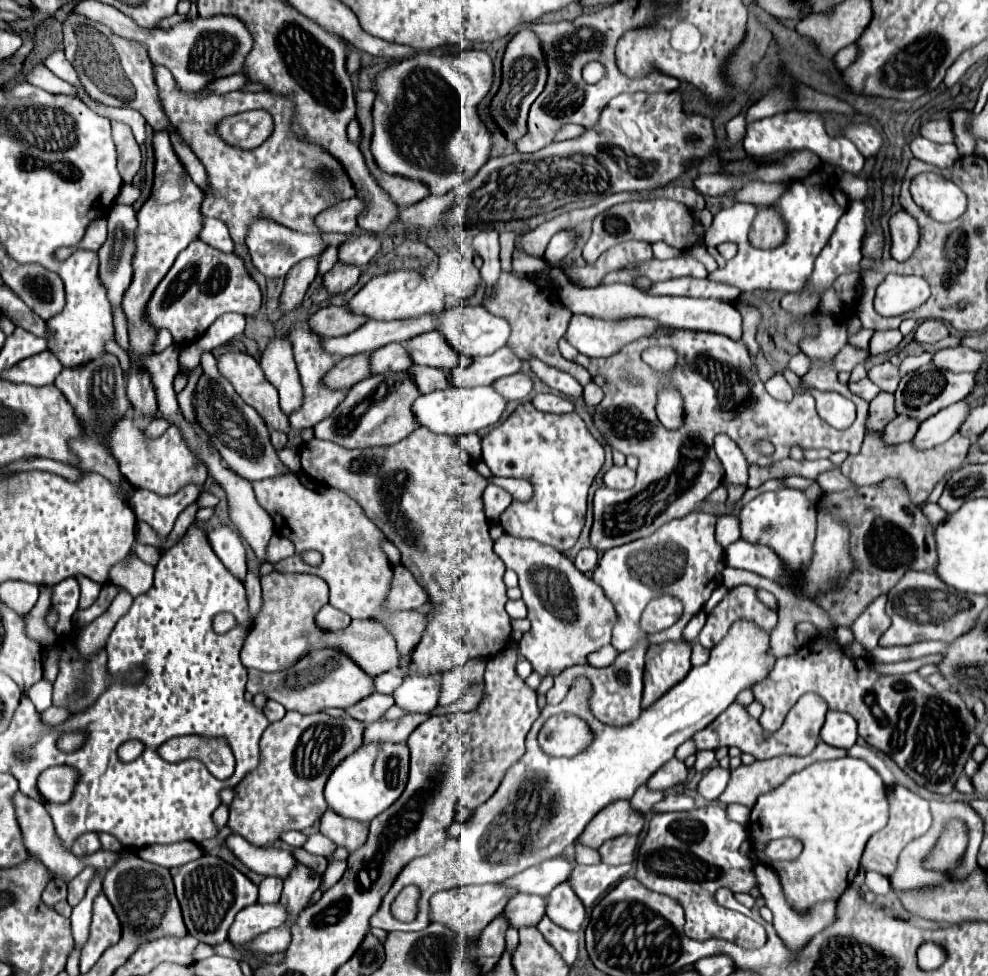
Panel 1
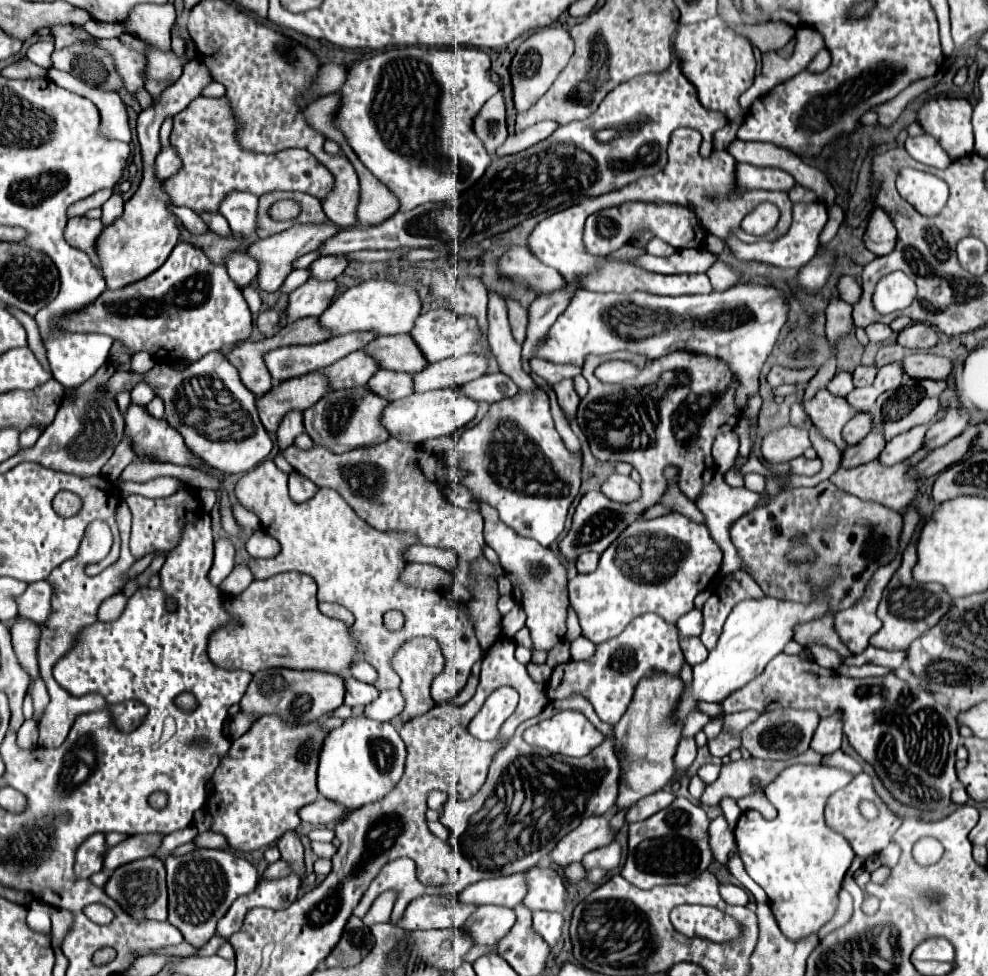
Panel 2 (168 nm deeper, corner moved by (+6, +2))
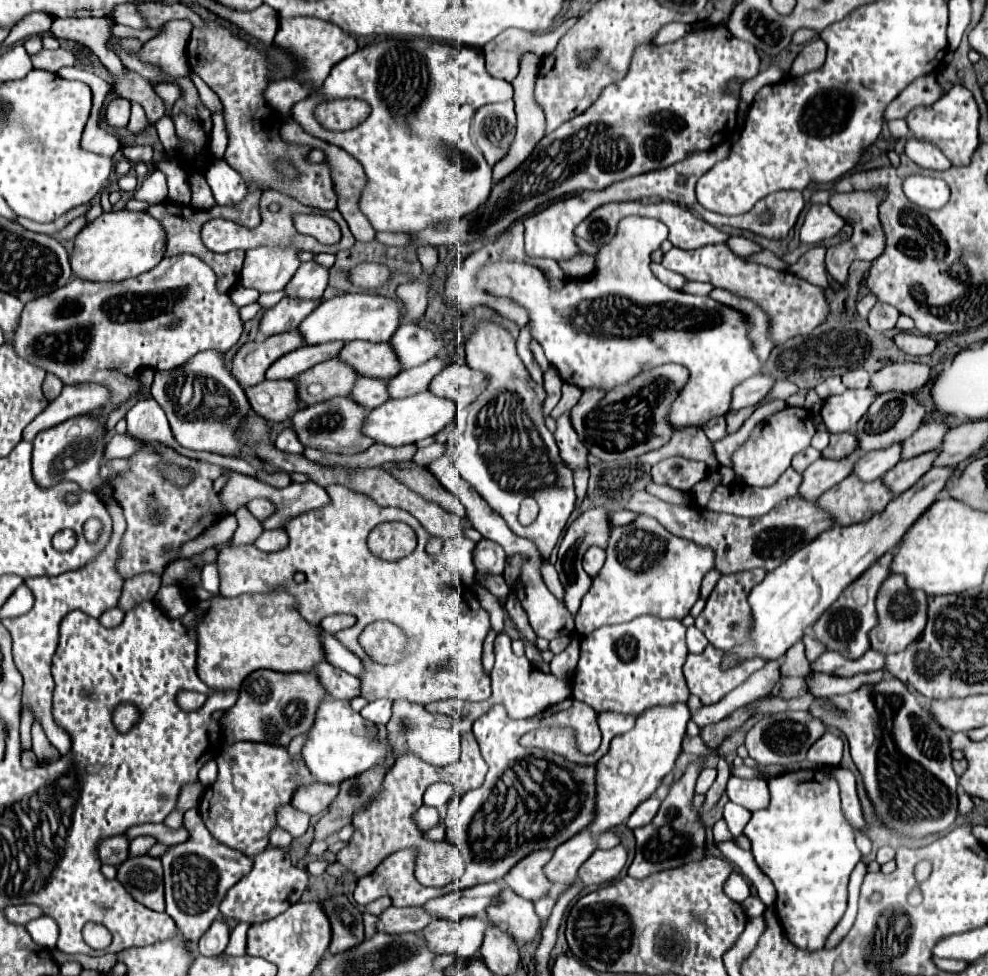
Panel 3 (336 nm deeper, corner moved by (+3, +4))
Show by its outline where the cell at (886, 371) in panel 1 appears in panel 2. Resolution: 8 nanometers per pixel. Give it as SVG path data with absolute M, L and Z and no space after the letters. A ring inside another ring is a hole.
M864 365L856 367L854 373L852 373L852 377L854 377L854 385L856 385L856 387L870 385L870 383L874 381L874 377L876 377L876 371L878 371L878 367L864 367Z

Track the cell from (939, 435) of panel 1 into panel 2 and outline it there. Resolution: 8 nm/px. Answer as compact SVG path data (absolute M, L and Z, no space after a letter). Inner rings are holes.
M920 425L916 429L910 429L906 433L894 437L892 441L886 443L882 453L878 455L878 461L882 461L882 465L886 465L886 467L906 461L906 457L912 457L922 447L926 429L928 429L928 425Z

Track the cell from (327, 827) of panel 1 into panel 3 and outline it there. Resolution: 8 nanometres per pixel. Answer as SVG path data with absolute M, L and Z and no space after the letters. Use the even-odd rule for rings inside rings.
M313 783L309 787L303 787L293 795L293 807L307 813L307 815L319 815L329 809L329 805L335 801L339 793L339 787L327 787L323 783Z

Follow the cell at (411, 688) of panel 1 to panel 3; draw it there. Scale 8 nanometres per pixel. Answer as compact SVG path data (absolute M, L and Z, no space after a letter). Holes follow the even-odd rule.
M375 699L361 709L361 715L373 723L389 723L393 713L393 703L389 699Z

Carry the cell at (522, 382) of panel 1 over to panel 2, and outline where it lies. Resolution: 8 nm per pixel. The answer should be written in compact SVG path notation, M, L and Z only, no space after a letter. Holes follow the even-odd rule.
M500 371L498 373L484 373L482 377L468 381L466 385L462 385L458 389L474 401L488 401L488 403L496 403L504 397L512 397L518 393L518 387L514 385L514 381Z

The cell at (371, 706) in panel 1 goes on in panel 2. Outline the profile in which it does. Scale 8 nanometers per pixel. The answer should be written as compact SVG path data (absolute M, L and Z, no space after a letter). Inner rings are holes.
M342 673L340 675L344 679L346 685L346 695L344 695L344 705L348 707L364 707L368 703L372 703L378 697L378 689L374 689L374 685L356 681L352 675Z

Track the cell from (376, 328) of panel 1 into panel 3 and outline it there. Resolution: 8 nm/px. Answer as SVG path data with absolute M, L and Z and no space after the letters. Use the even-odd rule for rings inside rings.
M333 341L333 343L323 343L323 345L303 345L283 357L279 357L269 369L267 369L267 379L293 379L301 375L303 371L315 367L321 361L335 359L339 351L343 349L343 341Z

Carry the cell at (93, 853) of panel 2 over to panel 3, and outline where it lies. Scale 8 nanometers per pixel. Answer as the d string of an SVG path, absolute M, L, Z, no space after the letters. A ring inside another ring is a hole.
M123 835L107 837L107 839L99 841L97 855L99 855L101 863L109 863L109 865L117 867L129 857L129 841L123 839Z

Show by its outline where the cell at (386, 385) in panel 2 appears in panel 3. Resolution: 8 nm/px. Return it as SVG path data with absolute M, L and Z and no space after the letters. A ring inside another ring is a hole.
M359 377L357 385L351 391L351 397L357 399L363 407L375 409L389 401L389 391L387 391L387 381L385 379L373 379L373 377Z

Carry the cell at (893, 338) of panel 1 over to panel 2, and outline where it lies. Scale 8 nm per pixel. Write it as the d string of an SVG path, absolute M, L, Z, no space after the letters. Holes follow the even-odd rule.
M874 323L874 325L866 327L866 333L868 333L870 341L886 341L892 335L892 329L884 323Z

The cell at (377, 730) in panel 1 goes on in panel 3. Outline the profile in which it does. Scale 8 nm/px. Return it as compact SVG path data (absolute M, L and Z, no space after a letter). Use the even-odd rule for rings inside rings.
M489 633L485 639L485 645L483 645L483 671L487 675L493 669L493 639L495 639L495 633Z

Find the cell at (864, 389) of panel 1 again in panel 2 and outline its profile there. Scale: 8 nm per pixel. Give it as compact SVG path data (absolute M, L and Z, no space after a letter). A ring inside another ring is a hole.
M838 371L838 373L834 375L834 379L826 385L826 389L830 389L830 393L834 393L834 395L838 395L838 397L846 397L846 395L854 389L854 385L852 385L852 375L846 373L846 371Z

